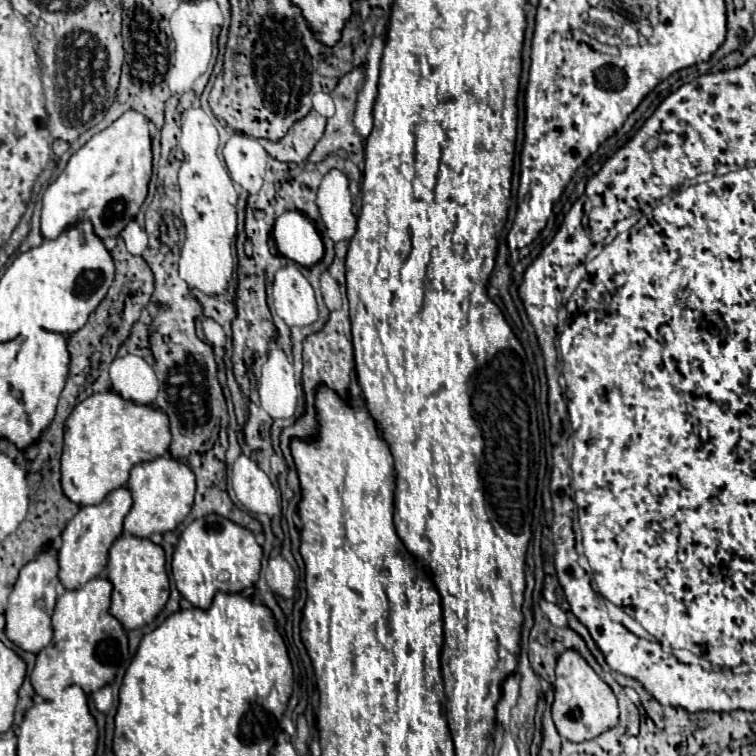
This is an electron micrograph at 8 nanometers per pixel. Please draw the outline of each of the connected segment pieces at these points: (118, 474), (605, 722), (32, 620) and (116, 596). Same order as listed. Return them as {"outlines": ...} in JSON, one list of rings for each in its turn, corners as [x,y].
{"outlines":[[[[114,392],[82,400],[64,424],[64,450],[60,460],[62,490],[78,506],[100,504],[104,496],[126,484],[130,468],[164,456],[170,446],[168,416],[154,406],[138,406]]],[[[574,648],[564,650],[556,662],[552,720],[556,724],[558,734],[572,742],[596,738],[600,732],[606,732],[608,728],[614,728],[618,724],[618,704],[612,688],[592,670],[592,666]]],[[[46,548],[36,556],[36,560],[28,562],[14,584],[14,590],[8,598],[6,608],[6,636],[12,644],[16,644],[24,652],[38,654],[52,642],[52,608],[56,602],[56,586],[58,586],[58,564],[56,564],[56,552]]],[[[122,534],[108,552],[106,568],[108,568],[106,578],[112,582],[110,614],[122,624],[124,630],[134,630],[150,624],[158,616],[158,612],[164,608],[170,594],[164,550],[158,544],[150,542],[148,538]]]]}

